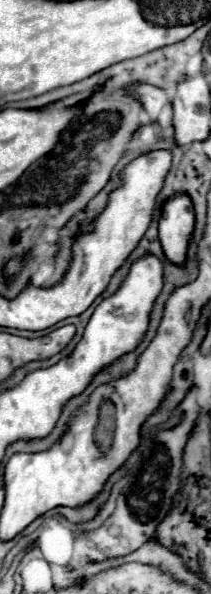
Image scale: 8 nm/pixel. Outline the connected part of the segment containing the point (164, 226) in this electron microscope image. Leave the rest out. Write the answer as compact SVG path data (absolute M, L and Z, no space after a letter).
M187 195L169 199L159 219L159 239L165 257L175 265L185 265L189 241L195 229L193 205Z

